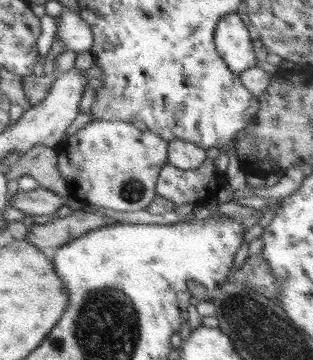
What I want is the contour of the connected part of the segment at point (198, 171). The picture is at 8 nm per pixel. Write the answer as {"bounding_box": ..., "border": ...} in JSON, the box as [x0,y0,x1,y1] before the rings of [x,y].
{"bounding_box":[156,158,226,205],"border":[[[206,158],[198,168],[180,170],[167,163],[161,168],[156,182],[156,194],[181,204],[201,205],[210,197],[217,196],[226,179],[215,163]]]}

